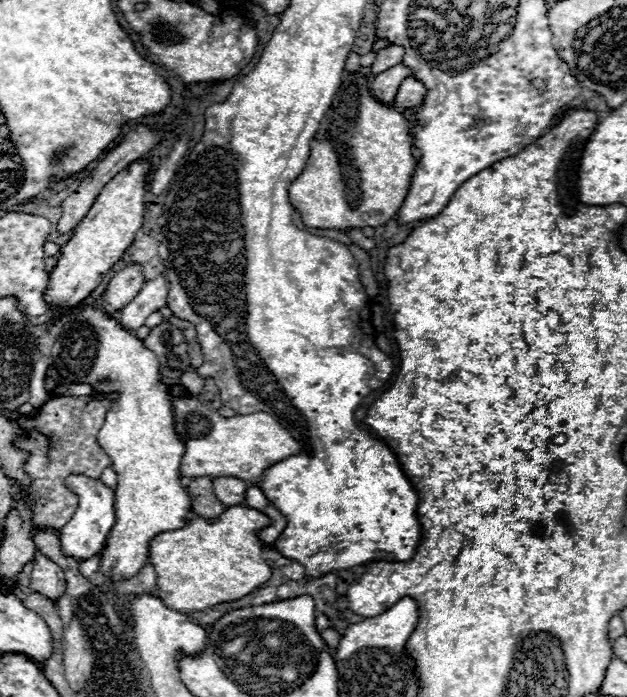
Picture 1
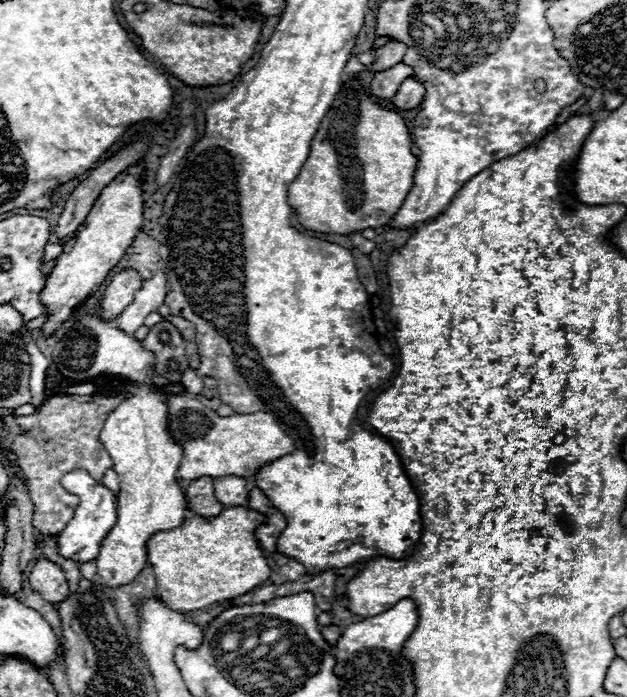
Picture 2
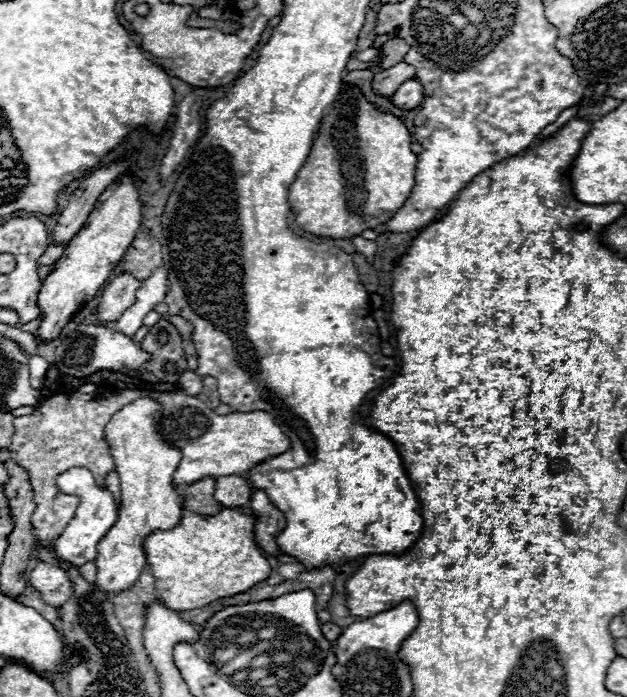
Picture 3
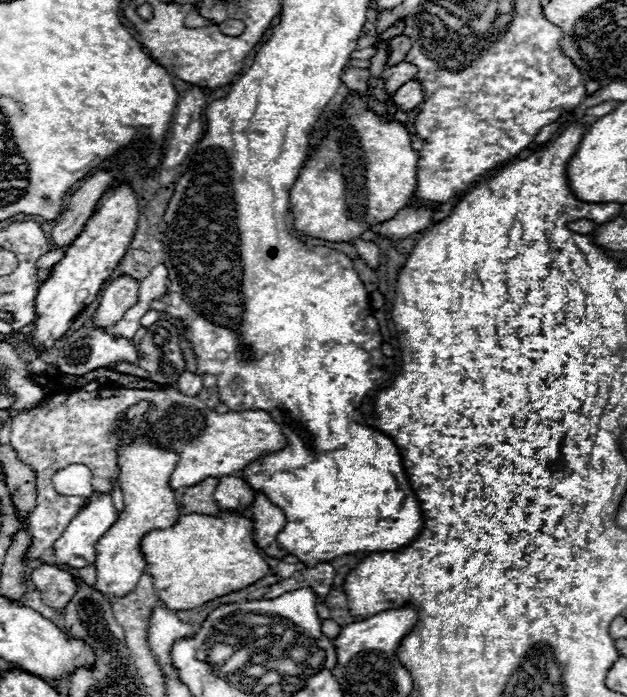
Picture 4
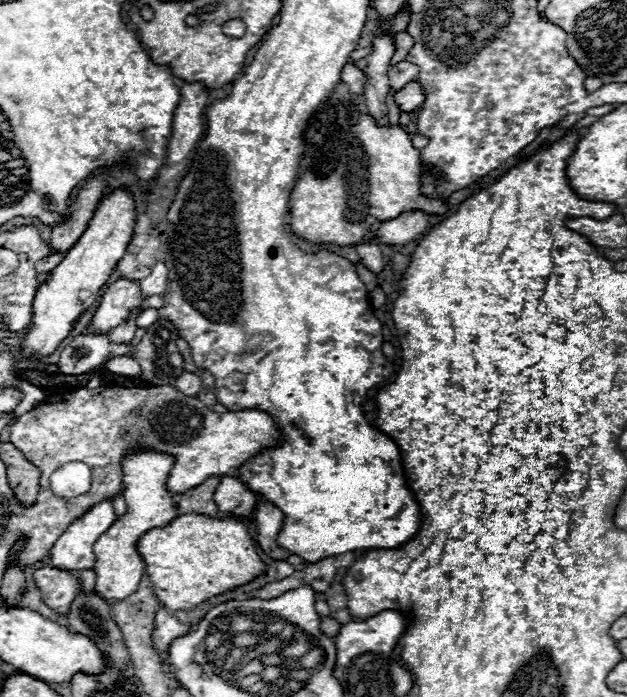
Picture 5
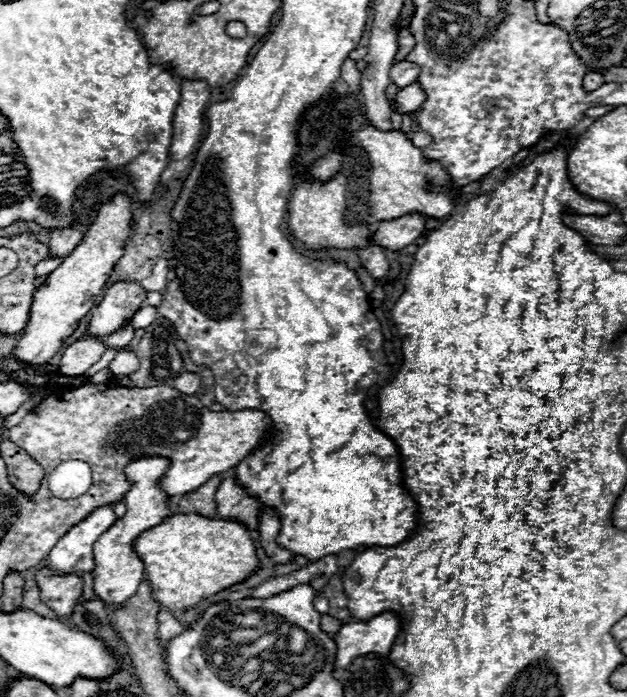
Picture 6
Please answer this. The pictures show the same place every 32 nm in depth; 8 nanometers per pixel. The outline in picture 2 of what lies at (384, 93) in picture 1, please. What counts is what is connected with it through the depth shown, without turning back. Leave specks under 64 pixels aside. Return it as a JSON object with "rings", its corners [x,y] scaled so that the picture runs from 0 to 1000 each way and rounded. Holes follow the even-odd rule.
{"rings":[[[635,92],[625,95],[612,103],[596,106],[593,118],[590,118],[590,132],[609,143],[625,143],[625,138],[632,138],[632,129],[638,126],[638,121],[654,112],[660,106],[660,100],[648,92]]]}

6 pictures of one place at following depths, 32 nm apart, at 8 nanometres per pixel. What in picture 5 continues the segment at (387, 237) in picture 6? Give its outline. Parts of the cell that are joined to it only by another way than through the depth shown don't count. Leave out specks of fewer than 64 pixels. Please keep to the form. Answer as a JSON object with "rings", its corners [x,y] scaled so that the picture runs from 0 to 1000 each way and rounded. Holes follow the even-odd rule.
{"rings":[[[648,301],[638,310],[632,310],[628,316],[609,319],[606,330],[600,330],[600,341],[622,353],[648,350],[683,330],[683,324],[686,324],[683,313],[686,313],[686,307],[679,307],[676,301]]]}

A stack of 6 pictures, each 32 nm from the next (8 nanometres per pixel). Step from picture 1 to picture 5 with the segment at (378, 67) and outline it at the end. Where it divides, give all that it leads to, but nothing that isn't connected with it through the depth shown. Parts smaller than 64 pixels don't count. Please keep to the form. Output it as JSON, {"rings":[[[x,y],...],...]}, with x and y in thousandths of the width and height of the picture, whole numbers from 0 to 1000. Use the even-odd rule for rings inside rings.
{"rings":[[[638,46],[635,52],[628,52],[632,75],[625,77],[625,95],[635,92],[635,89],[641,89],[641,86],[648,83],[648,77],[651,77],[654,69],[657,69],[657,63],[660,63],[660,57],[657,57],[657,52],[648,49],[648,46]]]}

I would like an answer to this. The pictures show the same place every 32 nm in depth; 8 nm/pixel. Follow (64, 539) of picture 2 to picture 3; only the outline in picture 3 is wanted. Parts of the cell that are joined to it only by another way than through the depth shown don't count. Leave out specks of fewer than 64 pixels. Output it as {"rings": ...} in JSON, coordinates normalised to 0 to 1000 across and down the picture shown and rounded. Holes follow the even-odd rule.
{"rings":[[[112,671],[112,674],[105,674],[102,680],[93,683],[93,697],[105,709],[121,709],[128,714],[128,726],[124,726],[121,740],[115,743],[115,749],[108,749],[105,760],[96,766],[96,772],[89,772],[86,786],[89,786],[93,801],[108,803],[108,806],[115,806],[121,812],[131,812],[137,806],[153,803],[156,778],[185,752],[188,732],[185,732],[185,723],[182,723],[182,712],[175,709],[175,703],[153,697],[147,680],[137,671]]]}

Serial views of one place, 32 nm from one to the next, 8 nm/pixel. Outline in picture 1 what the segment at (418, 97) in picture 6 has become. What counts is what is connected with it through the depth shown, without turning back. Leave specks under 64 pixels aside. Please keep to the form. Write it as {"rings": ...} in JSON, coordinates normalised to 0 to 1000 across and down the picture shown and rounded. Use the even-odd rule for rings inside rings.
{"rings":[[[648,112],[638,121],[638,129],[635,129],[635,138],[632,138],[628,152],[638,152],[638,155],[670,152],[676,138],[679,138],[679,126],[673,123],[673,118],[663,115],[663,112]]]}

